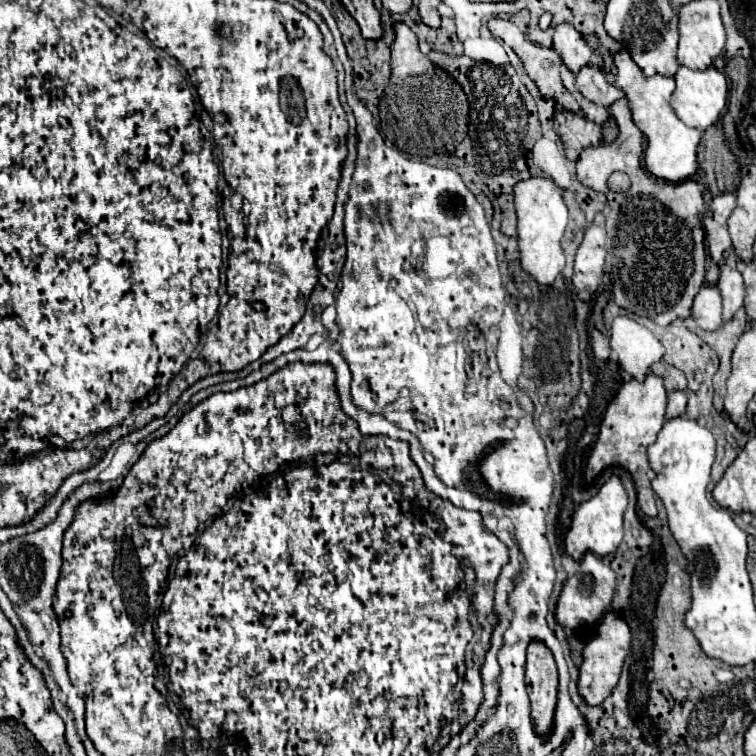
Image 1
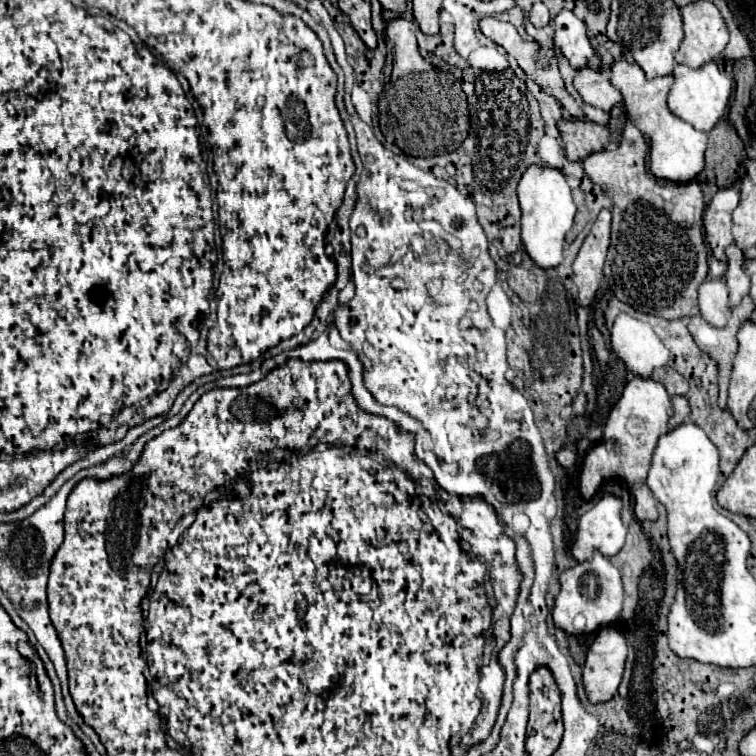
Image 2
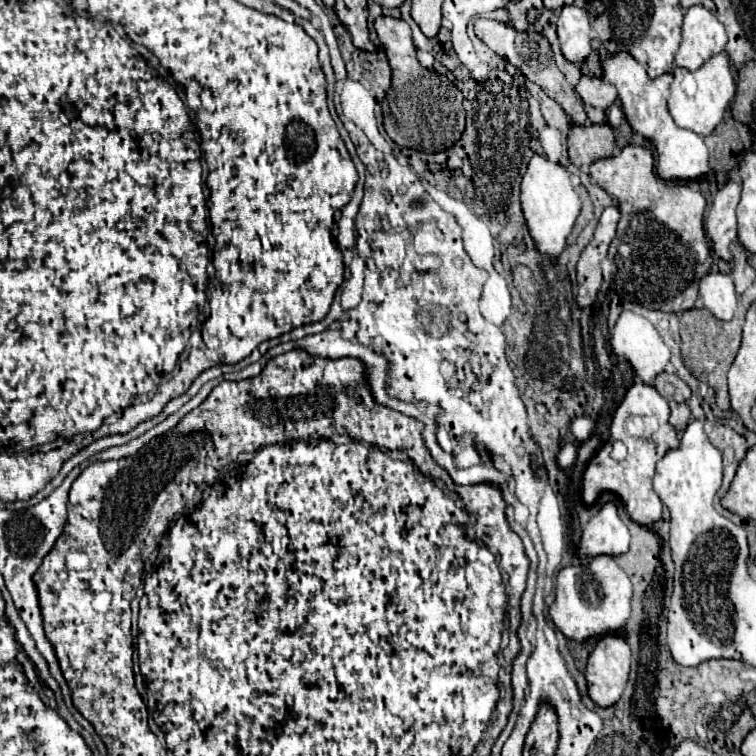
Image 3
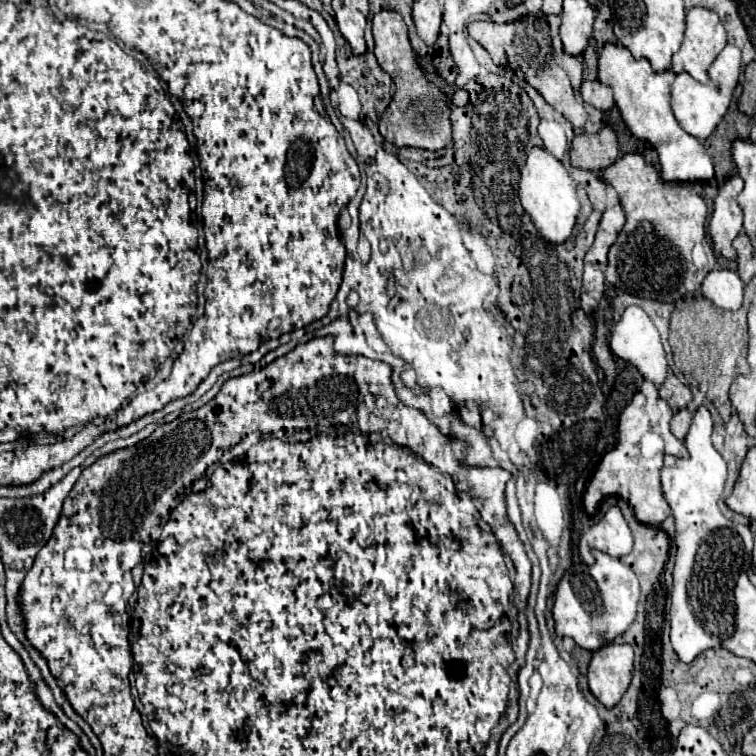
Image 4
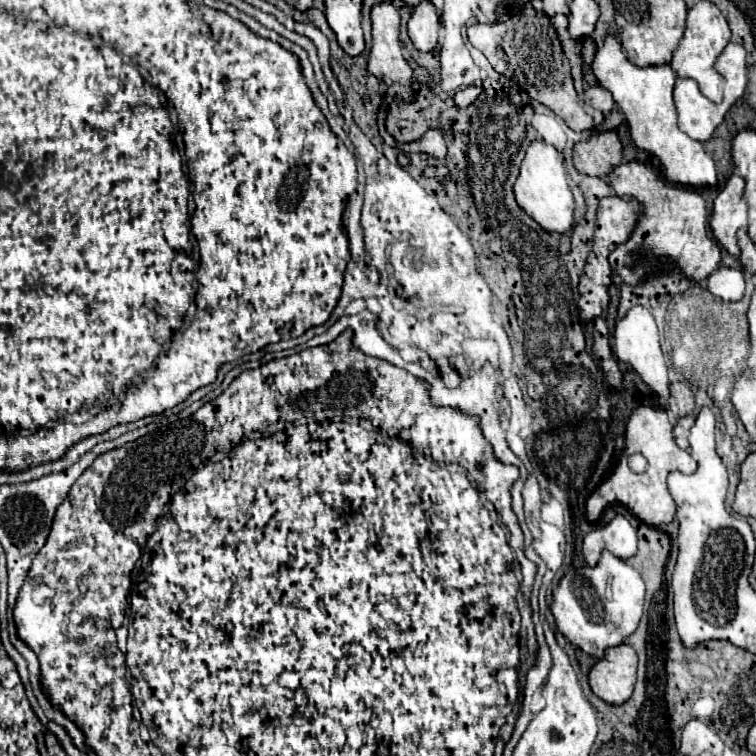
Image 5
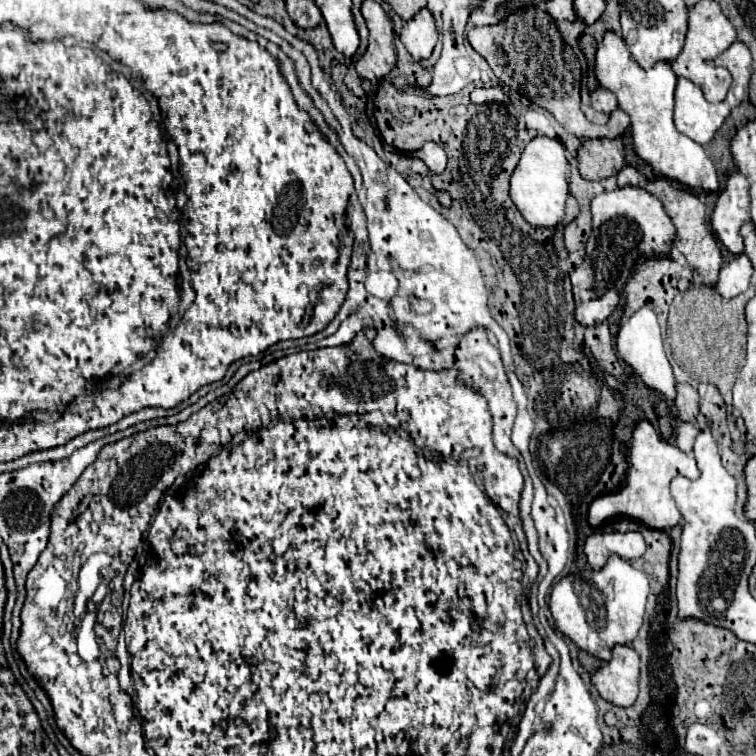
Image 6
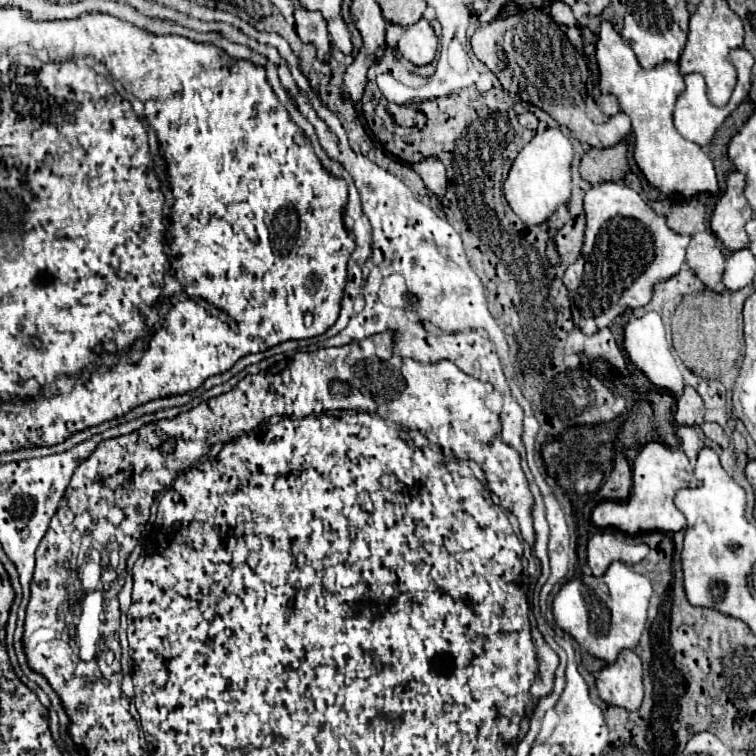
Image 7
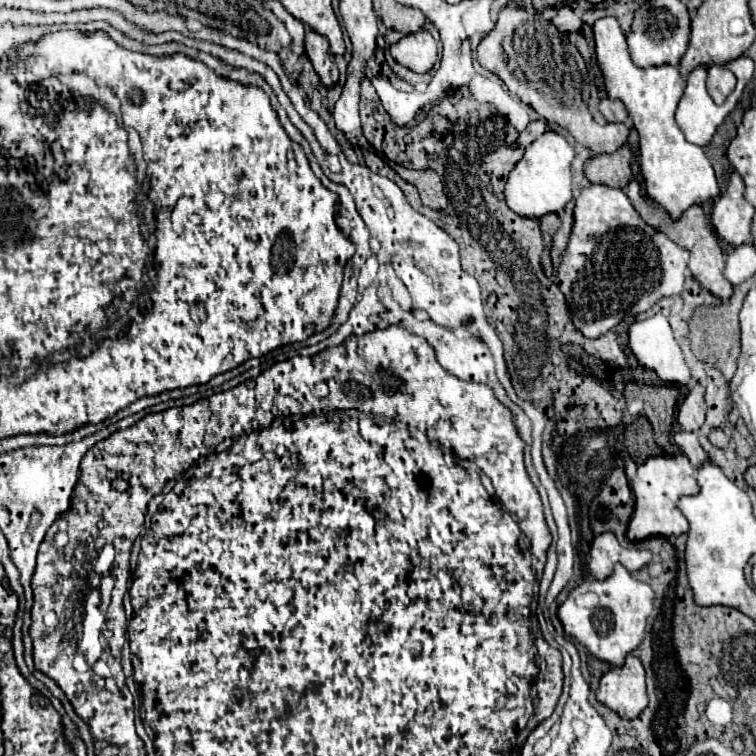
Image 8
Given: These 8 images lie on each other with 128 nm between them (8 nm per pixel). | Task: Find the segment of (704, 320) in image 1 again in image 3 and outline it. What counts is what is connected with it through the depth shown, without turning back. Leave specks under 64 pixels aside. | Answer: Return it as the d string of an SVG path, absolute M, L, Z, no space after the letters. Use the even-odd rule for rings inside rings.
M708 272L700 282L700 298L716 318L730 320L738 308L738 294L730 274Z

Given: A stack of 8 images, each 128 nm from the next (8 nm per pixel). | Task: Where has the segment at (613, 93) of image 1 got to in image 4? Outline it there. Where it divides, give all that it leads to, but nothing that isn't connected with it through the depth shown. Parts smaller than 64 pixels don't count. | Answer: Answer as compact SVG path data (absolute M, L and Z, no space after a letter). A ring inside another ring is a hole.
M598 80L594 82L584 82L582 88L580 88L580 94L584 98L586 104L592 104L594 108L606 112L614 106L614 100L612 100L612 88L610 86L604 86L600 84Z

